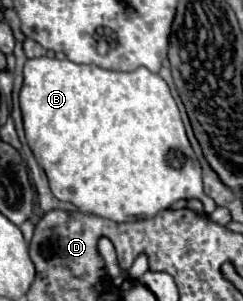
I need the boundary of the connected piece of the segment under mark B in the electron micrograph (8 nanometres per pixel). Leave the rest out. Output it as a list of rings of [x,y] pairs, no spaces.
[[[39,57],[39,59],[27,59],[25,67],[23,67],[23,87],[19,93],[19,105],[21,105],[21,113],[23,113],[23,125],[25,125],[25,137],[27,143],[37,159],[37,163],[43,167],[51,193],[59,199],[59,201],[67,201],[73,203],[79,211],[83,213],[91,213],[91,215],[99,215],[111,221],[139,221],[139,219],[151,219],[155,217],[159,211],[169,209],[175,201],[179,199],[199,199],[205,205],[205,213],[213,213],[215,211],[215,201],[211,201],[211,197],[207,197],[203,193],[203,181],[201,181],[201,167],[199,161],[191,149],[191,143],[185,135],[185,127],[177,109],[177,103],[169,91],[169,85],[157,75],[151,73],[149,69],[135,69],[135,71],[107,71],[101,69],[97,65],[77,65],[69,59],[49,59],[49,57]]]

